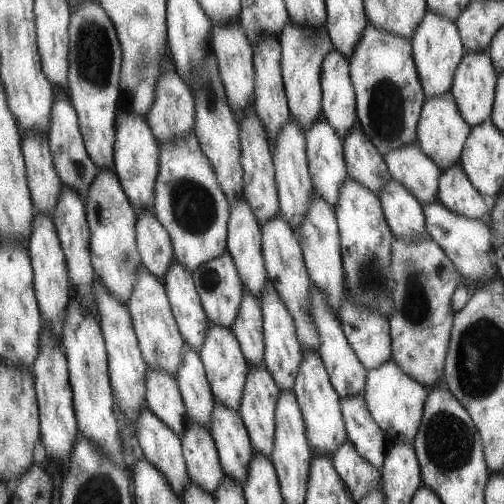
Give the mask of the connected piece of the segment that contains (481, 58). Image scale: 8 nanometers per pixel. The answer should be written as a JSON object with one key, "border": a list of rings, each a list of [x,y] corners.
{"border":[[[465,51],[455,68],[449,92],[463,121],[471,128],[489,117],[498,74],[486,51]]]}

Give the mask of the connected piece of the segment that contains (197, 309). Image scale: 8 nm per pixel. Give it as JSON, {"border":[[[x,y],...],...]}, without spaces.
{"border":[[[173,258],[163,274],[162,286],[181,337],[199,352],[207,318],[195,291],[192,274]]]}

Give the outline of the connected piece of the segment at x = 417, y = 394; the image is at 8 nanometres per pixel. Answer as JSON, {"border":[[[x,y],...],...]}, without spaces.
{"border":[[[391,358],[379,367],[367,371],[366,384],[362,393],[370,416],[387,438],[387,444],[401,442],[412,444],[421,421],[422,405],[426,395],[427,389],[404,374]]]}

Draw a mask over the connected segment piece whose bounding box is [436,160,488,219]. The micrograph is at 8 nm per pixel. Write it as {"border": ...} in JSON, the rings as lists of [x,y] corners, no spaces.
{"border":[[[459,160],[440,172],[436,198],[448,209],[468,218],[480,219],[487,209],[481,194],[471,185]]]}

